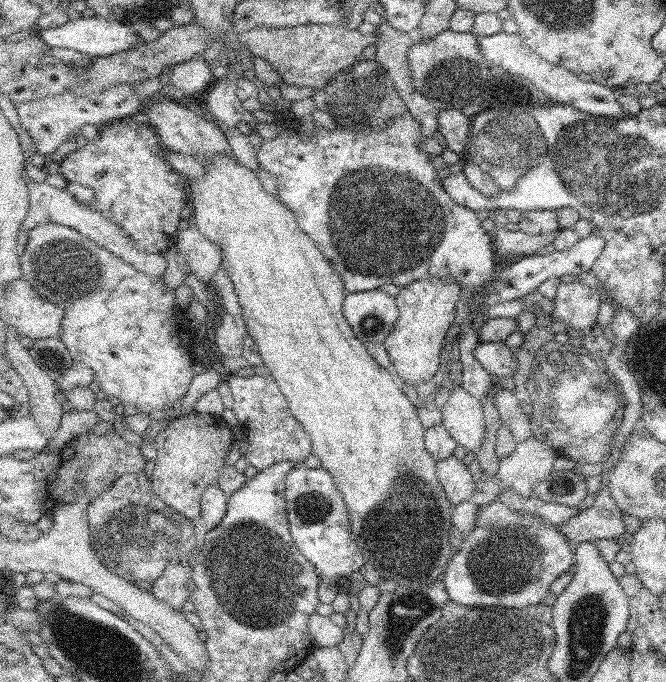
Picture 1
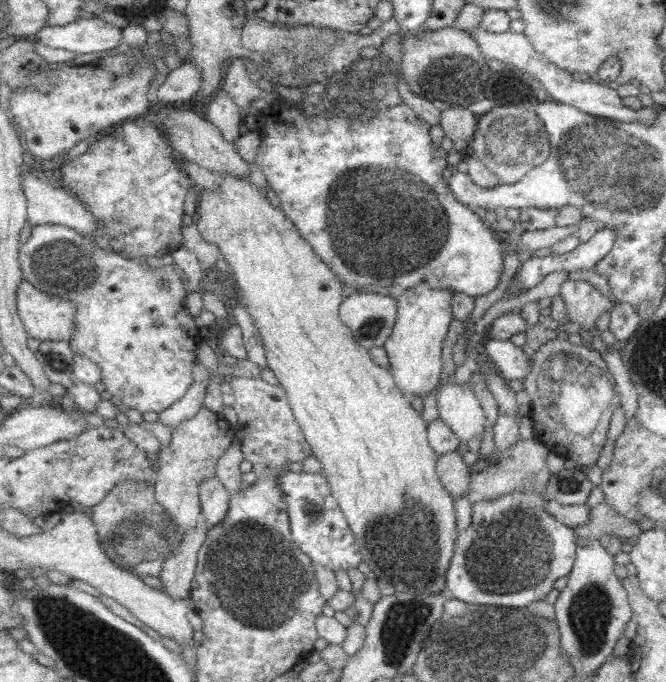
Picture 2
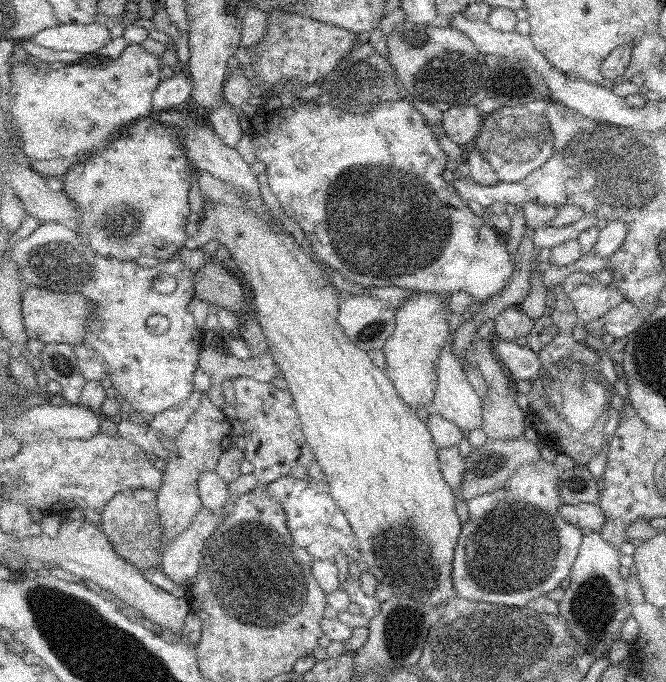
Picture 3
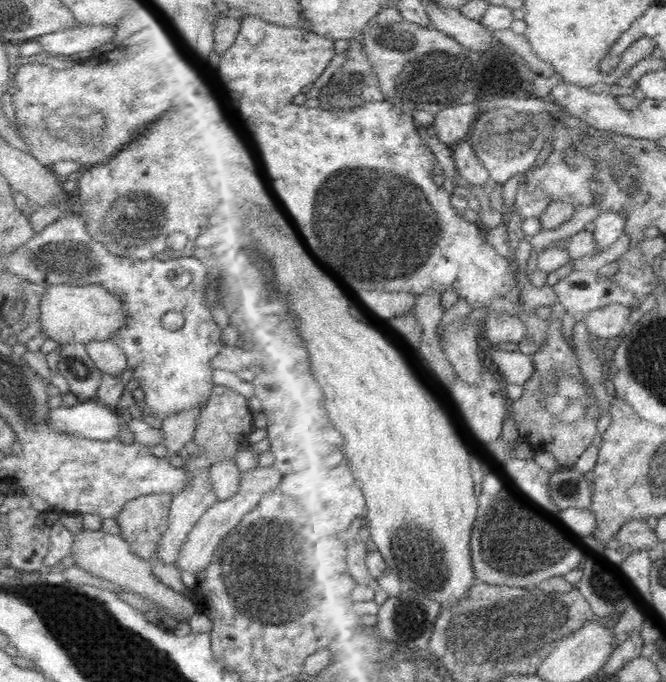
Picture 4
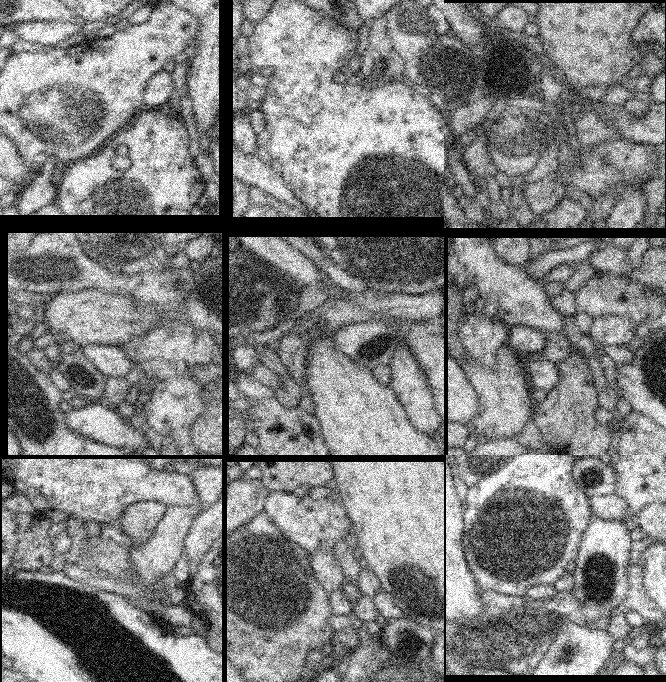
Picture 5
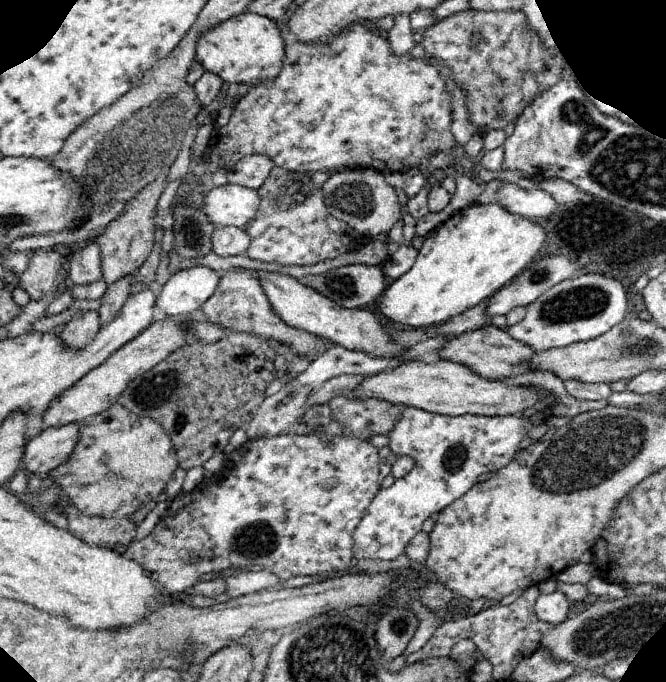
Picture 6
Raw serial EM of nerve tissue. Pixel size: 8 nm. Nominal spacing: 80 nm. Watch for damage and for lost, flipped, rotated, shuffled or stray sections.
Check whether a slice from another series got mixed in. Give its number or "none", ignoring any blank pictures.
6

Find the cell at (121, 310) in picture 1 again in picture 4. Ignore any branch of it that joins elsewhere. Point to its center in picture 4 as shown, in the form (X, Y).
(175, 366)

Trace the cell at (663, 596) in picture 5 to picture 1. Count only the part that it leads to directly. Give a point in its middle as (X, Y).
(652, 557)

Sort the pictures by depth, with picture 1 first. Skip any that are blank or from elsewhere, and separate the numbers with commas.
1, 2, 3, 4, 5

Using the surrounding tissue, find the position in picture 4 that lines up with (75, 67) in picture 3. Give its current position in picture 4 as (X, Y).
(86, 66)

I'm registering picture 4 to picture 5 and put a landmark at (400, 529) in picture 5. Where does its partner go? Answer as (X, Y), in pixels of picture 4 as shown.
(411, 502)

